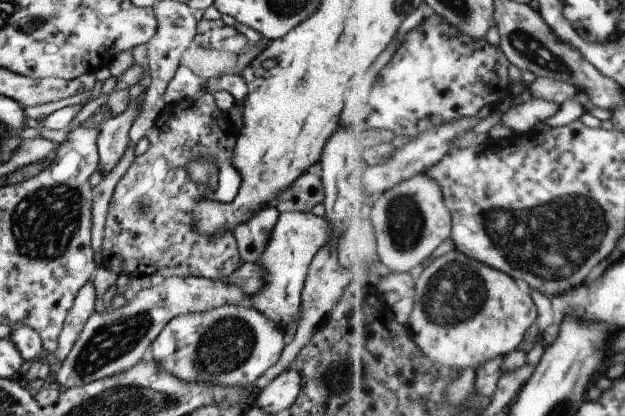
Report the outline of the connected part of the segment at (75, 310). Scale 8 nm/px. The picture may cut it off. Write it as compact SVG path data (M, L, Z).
M89 280L79 288L74 302L62 323L57 338L56 350L53 352L57 361L62 362L69 353L85 320L94 312L93 303L95 303L95 289L91 280Z

